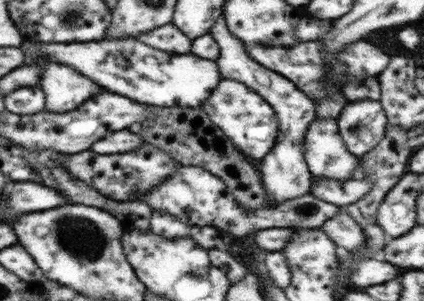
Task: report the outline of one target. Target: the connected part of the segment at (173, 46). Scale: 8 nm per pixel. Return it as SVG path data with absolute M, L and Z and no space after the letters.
M172 23L165 24L138 36L132 36L132 38L174 54L184 54L184 52L190 52L191 49L191 38L184 36L184 33Z

